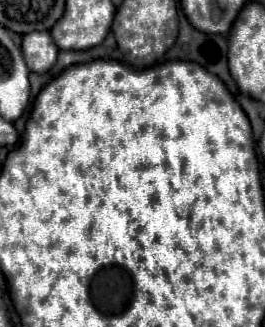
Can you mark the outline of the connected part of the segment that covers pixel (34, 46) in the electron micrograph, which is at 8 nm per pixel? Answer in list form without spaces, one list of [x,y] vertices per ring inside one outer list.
[[[35,31],[35,33],[23,35],[21,49],[27,61],[27,67],[33,69],[35,73],[47,73],[57,61],[57,53],[59,53],[55,41],[51,41],[49,31]]]

